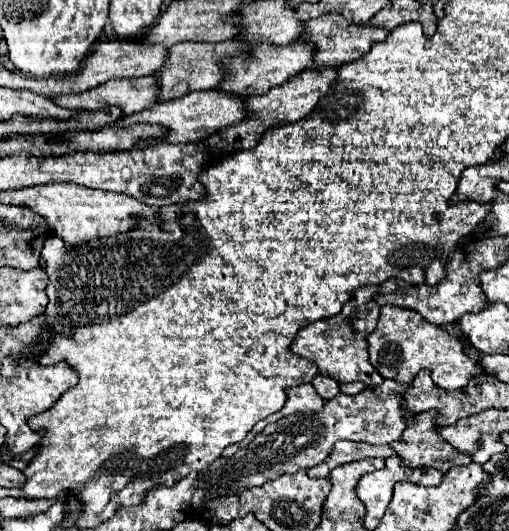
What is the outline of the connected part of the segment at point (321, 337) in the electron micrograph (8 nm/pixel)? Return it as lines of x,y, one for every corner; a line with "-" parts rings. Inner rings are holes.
364,286
357,289
352,299
344,305
341,314
332,318
322,318
304,326
290,348
296,356
302,356
318,366
318,372
330,376
338,382
364,382
368,388
374,388
382,382
382,376
368,362
368,344
366,336
376,328
380,306
372,302
372,296
380,294
380,286

